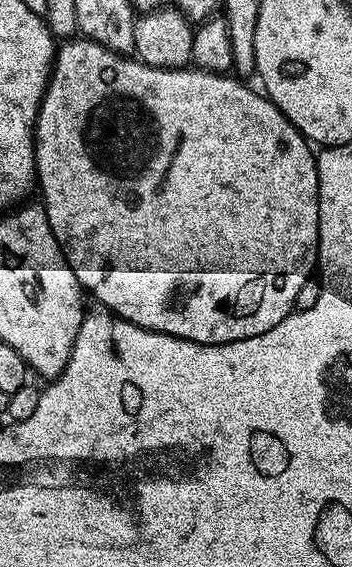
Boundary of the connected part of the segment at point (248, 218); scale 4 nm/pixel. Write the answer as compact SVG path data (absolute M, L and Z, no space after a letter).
M69 39L56 50L53 59L53 68L49 74L49 84L45 86L45 94L41 100L41 106L37 112L37 128L33 131L33 150L35 151L35 163L37 164L36 184L41 189L40 200L45 207L45 214L51 223L51 231L71 267L75 271L75 279L80 283L82 290L94 297L98 306L104 307L124 321L135 323L144 329L150 329L156 333L166 333L179 339L194 341L200 345L222 345L239 339L251 339L255 335L263 335L271 331L283 318L289 316L295 309L295 295L299 295L299 287L307 283L314 276L317 265L317 244L319 243L319 183L317 182L317 159L310 142L305 136L291 124L279 111L274 101L269 100L264 92L256 93L248 89L244 80L233 75L223 73L204 73L196 67L183 69L160 69L150 65L142 65L140 61L124 53L116 53L107 47L103 47L94 41L84 39Z

